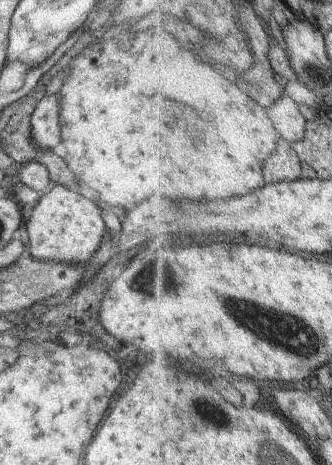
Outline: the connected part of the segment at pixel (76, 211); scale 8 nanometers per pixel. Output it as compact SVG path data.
M59 185L42 193L30 211L21 231L28 238L26 255L34 261L58 261L64 265L82 265L98 249L105 226L100 210L76 190Z

